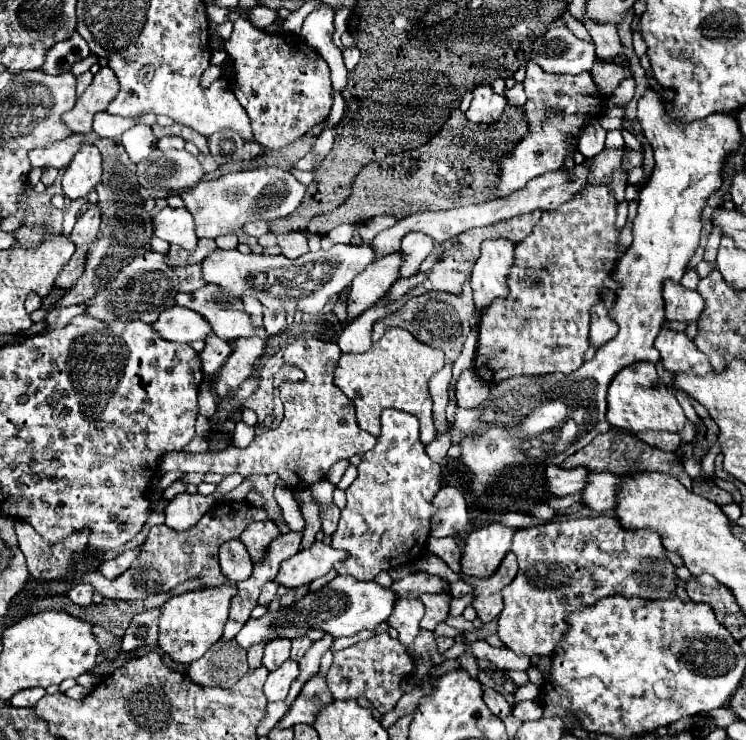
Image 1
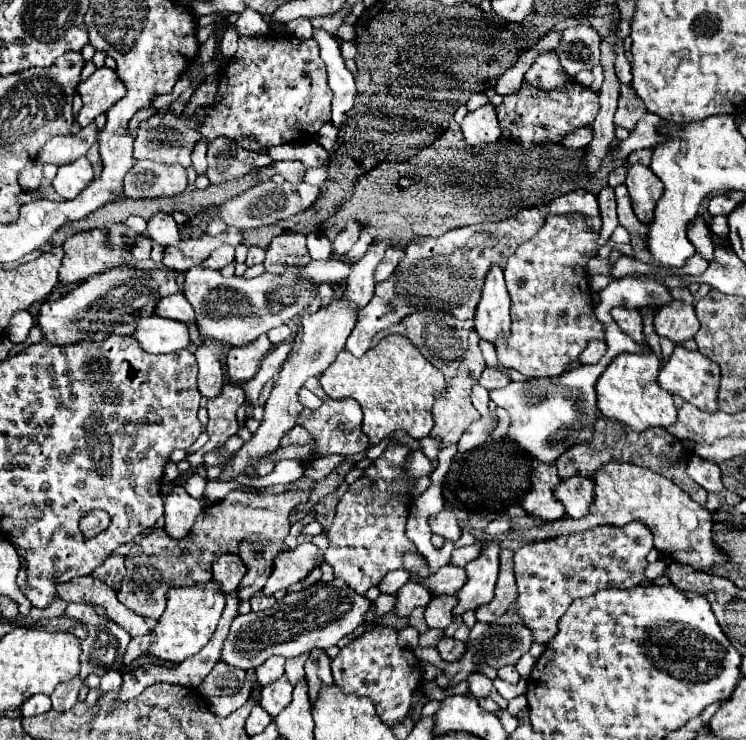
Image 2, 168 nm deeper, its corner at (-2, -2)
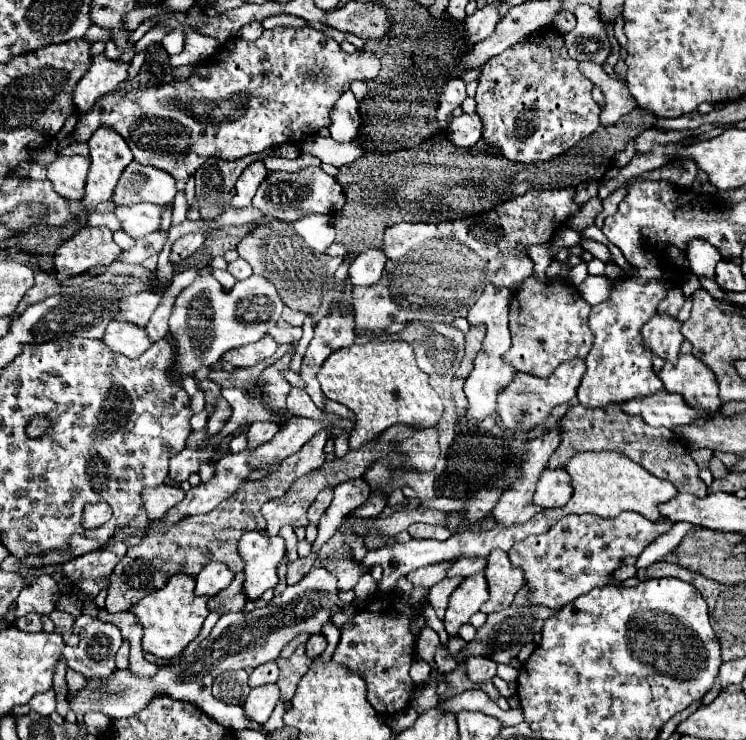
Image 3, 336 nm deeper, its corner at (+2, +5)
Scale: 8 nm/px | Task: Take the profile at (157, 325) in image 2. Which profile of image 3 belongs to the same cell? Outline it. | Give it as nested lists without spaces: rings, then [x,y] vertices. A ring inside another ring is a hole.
[[[120,321],[108,323],[102,341],[104,345],[108,345],[108,349],[124,357],[140,357],[152,345],[152,341],[148,339],[142,327],[136,327],[132,323],[120,323]]]

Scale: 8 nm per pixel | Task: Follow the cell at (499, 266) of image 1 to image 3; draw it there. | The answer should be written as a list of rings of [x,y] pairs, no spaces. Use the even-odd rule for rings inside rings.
[[[488,285],[484,289],[484,293],[480,295],[480,299],[468,311],[468,317],[466,319],[470,321],[470,325],[480,325],[480,323],[486,325],[486,337],[484,337],[482,349],[478,351],[478,355],[474,359],[474,369],[472,369],[472,373],[466,379],[466,385],[464,385],[464,393],[466,393],[468,405],[466,405],[464,417],[458,419],[458,423],[460,421],[466,421],[466,425],[460,427],[460,433],[478,429],[478,425],[488,415],[494,415],[496,413],[496,397],[498,397],[500,391],[504,391],[508,387],[508,383],[512,381],[512,377],[516,373],[516,369],[512,369],[512,365],[508,365],[504,361],[504,353],[510,349],[510,331],[508,331],[508,309],[510,309],[510,301],[512,301],[512,293],[506,287],[496,289],[494,285]]]

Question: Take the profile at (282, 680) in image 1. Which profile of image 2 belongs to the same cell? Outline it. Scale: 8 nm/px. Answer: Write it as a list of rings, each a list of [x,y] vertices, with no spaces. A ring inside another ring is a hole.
[[[286,676],[264,686],[260,694],[260,704],[270,716],[278,716],[280,710],[284,710],[284,706],[290,704],[290,700],[292,700],[292,684],[288,684]]]

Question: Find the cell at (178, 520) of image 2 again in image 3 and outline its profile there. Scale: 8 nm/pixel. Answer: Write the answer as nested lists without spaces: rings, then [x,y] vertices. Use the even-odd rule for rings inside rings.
[[[160,485],[156,489],[144,489],[144,509],[148,519],[162,517],[170,507],[184,499],[184,491],[178,485]]]

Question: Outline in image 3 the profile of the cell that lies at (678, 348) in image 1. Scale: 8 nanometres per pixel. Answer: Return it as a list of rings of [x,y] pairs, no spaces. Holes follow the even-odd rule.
[[[680,355],[676,365],[666,363],[658,377],[666,391],[682,395],[694,409],[716,413],[722,405],[714,375],[694,355]]]

